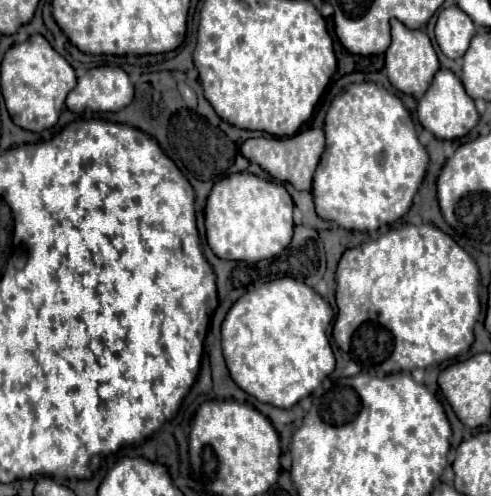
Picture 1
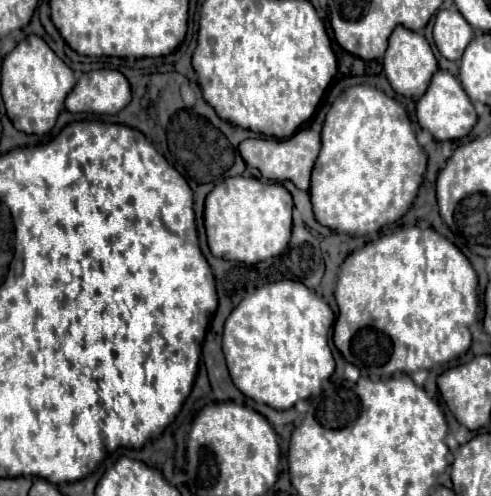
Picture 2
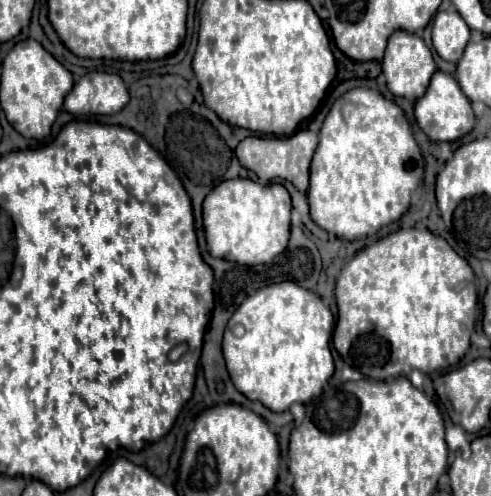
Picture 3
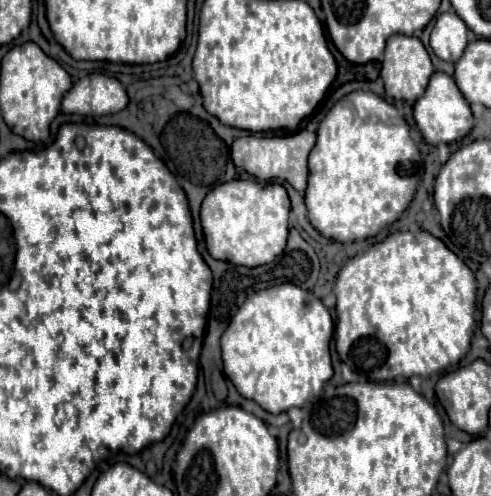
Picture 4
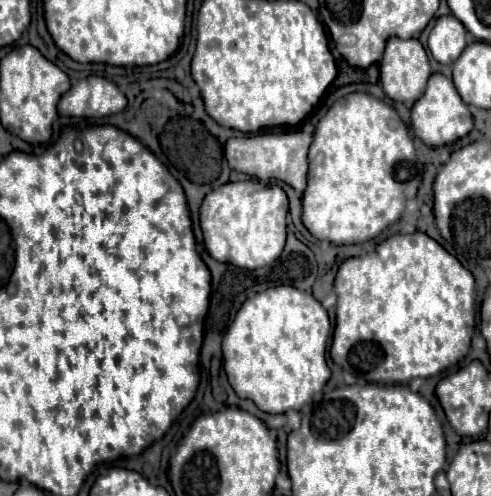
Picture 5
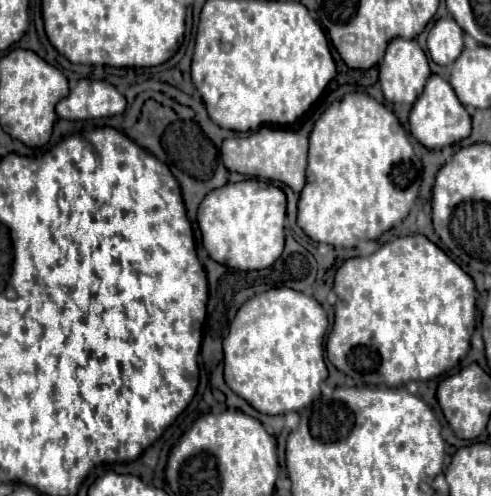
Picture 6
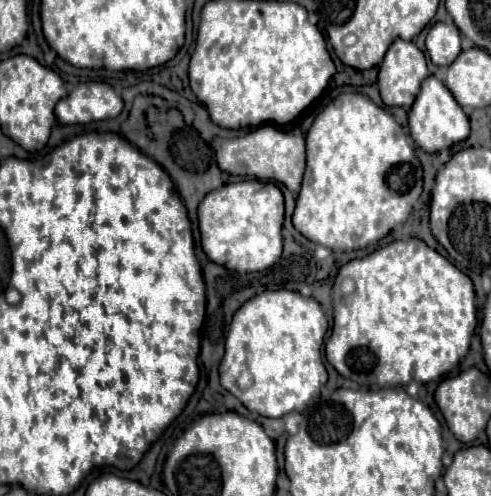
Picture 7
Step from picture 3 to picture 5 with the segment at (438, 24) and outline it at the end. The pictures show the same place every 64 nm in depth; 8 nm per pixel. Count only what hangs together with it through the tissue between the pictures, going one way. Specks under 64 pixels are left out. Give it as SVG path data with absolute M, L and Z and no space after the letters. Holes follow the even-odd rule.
M452 14L440 16L428 36L428 48L436 62L454 64L466 48L466 28Z

